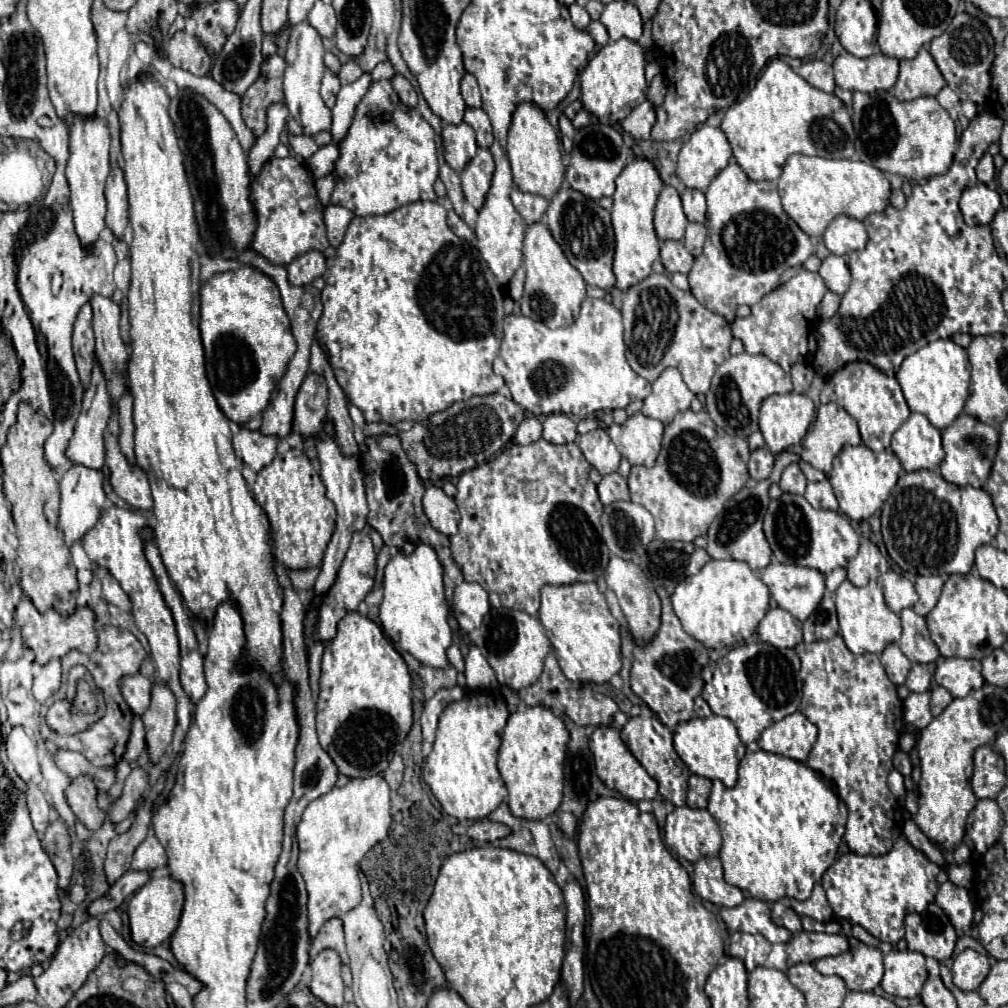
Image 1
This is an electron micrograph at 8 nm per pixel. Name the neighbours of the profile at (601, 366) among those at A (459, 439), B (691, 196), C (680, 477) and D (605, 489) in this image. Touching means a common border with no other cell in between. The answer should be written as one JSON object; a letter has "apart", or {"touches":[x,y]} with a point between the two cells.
{"A":{"touches":[517,403]},"B":"apart","C":"apart","D":"apart"}

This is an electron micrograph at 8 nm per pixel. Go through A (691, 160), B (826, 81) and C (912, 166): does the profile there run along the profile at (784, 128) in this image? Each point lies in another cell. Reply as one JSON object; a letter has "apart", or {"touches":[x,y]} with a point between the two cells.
{"A":{"touches":[727,140]},"B":{"touches":[813,86]},"C":{"touches":[854,132]}}

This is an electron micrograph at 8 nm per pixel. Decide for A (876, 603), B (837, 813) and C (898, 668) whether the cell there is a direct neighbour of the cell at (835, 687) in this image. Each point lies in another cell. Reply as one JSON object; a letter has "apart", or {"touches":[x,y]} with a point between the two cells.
{"A":{"touches":[853,652]},"B":{"touches":[835,792]},"C":{"touches":[885,671]}}

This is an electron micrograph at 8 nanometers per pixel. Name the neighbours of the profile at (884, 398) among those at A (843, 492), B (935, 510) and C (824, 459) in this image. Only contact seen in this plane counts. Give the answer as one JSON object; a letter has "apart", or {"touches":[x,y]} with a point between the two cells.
{"A":{"touches":[873,449]},"B":"apart","C":{"touches":[848,413]}}

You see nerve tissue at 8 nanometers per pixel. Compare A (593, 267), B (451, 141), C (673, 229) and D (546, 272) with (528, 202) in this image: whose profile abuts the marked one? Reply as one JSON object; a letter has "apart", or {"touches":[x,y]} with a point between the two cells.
{"A":{"touches":[545,211]},"B":"apart","C":"apart","D":{"touches":[534,222]}}

